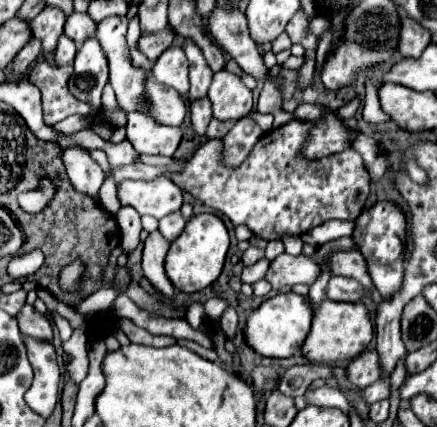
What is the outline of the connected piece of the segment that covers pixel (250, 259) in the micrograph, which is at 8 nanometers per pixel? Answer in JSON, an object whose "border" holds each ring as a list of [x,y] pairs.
{"border":[[[250,246],[250,248],[242,254],[242,264],[244,264],[244,266],[252,266],[252,264],[256,264],[260,258],[264,258],[264,250]]]}

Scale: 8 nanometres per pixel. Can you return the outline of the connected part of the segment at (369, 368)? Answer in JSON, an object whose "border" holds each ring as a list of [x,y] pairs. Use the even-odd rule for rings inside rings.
{"border":[[[376,350],[362,352],[348,366],[348,380],[358,388],[366,388],[374,384],[378,378],[380,378],[380,362],[376,356]]]}

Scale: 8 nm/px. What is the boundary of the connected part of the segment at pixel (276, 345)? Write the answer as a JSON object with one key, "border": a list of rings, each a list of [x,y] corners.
{"border":[[[294,292],[276,294],[274,298],[268,298],[256,310],[250,312],[246,320],[246,330],[244,330],[246,344],[264,358],[288,358],[300,352],[304,338],[310,332],[310,322],[312,322],[312,310],[306,298]]]}

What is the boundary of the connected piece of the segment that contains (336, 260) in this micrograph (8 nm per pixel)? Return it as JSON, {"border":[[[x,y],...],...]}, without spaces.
{"border":[[[340,250],[328,254],[328,268],[334,276],[348,276],[358,280],[366,290],[372,288],[364,256],[358,250]]]}

